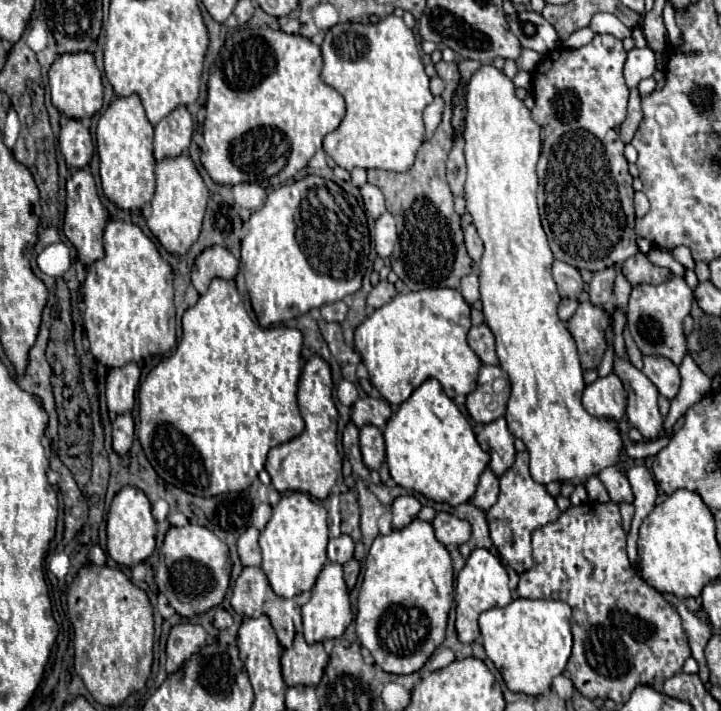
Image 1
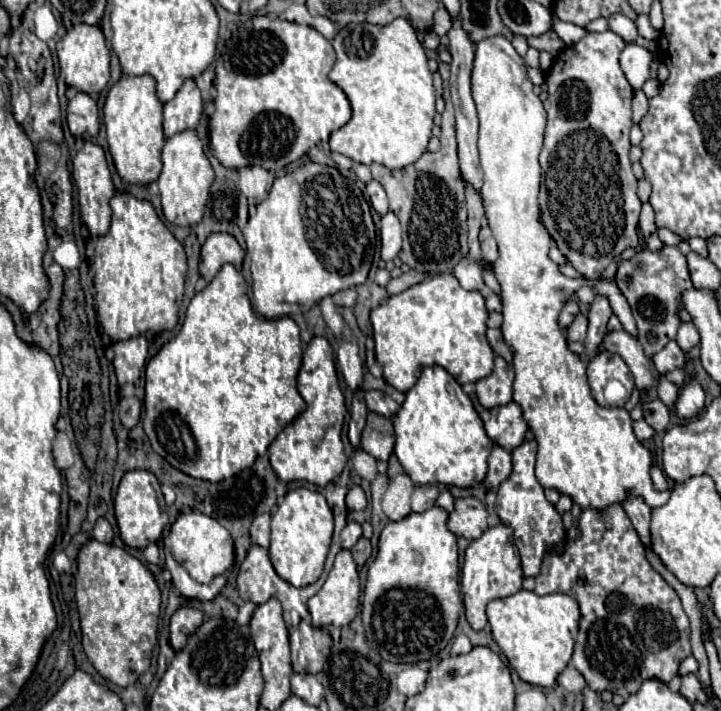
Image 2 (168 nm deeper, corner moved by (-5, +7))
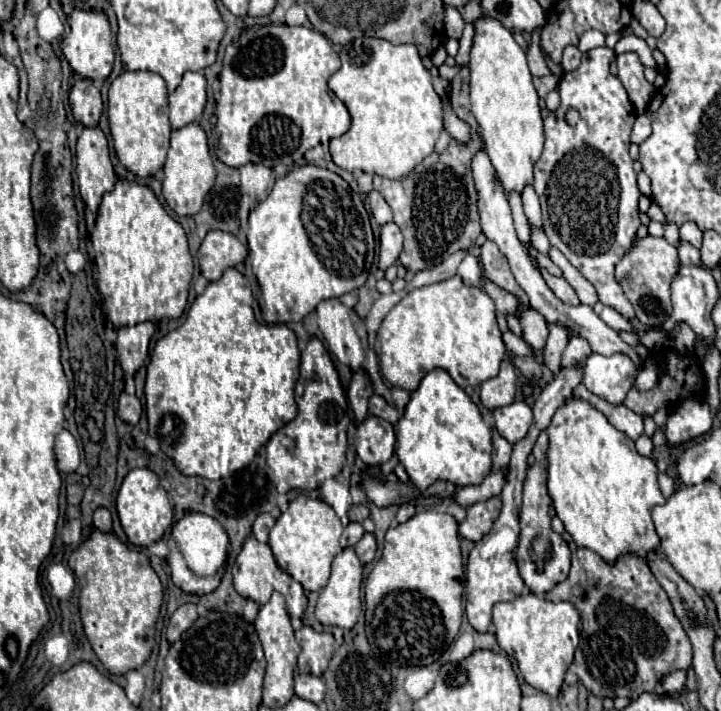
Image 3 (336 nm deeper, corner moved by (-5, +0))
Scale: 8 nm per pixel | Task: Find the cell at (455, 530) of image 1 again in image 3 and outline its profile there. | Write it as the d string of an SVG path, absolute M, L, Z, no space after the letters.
M489 499L483 503L473 503L467 507L467 517L463 523L459 523L459 537L469 541L481 541L493 527L495 517L499 517L501 501Z

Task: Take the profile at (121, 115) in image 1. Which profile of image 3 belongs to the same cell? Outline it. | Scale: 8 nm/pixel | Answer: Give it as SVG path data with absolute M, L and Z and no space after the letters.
M123 71L109 87L107 113L119 163L137 177L151 177L163 169L171 135L165 81L151 71Z

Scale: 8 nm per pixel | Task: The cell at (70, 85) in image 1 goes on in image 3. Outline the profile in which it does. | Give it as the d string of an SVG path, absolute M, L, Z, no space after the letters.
M75 9L69 15L69 25L71 31L69 35L61 41L61 51L65 59L69 61L71 69L81 77L81 79L91 79L91 81L105 81L113 69L113 45L111 45L111 29L105 13L95 11L95 13L83 13L81 9Z

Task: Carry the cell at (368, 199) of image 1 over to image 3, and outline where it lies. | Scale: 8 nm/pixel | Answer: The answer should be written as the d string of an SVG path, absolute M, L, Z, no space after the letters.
M371 191L369 193L369 205L371 205L371 213L375 217L375 221L379 225L385 225L389 221L393 221L393 215L391 215L391 209L387 205L387 201L381 197L379 191Z

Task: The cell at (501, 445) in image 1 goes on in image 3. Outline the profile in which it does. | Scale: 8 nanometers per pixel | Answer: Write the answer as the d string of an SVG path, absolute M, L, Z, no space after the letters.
M515 401L507 407L495 409L493 417L499 435L505 437L511 445L515 445L527 435L527 429L531 425L531 407L525 401Z

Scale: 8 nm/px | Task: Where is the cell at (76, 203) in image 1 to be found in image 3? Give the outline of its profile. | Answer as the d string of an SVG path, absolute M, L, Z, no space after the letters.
M99 127L83 129L83 133L79 135L75 171L85 207L91 213L97 213L101 197L109 193L117 183L117 175L109 159L107 139Z

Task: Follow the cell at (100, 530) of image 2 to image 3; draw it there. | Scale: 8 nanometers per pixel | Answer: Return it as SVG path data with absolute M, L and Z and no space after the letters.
M99 507L93 515L93 525L95 525L97 531L109 533L111 531L111 513L105 507Z

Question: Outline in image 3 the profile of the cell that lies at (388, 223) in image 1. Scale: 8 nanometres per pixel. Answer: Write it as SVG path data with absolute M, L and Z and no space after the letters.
M387 223L381 227L381 237L379 237L379 269L387 269L393 263L397 263L399 253L403 249L403 235L395 223Z

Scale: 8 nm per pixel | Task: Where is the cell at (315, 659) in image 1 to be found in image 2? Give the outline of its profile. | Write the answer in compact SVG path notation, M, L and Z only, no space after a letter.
M302 620L301 626L291 628L289 632L292 666L295 672L317 674L323 670L325 660L331 652L331 636L321 630L309 626Z

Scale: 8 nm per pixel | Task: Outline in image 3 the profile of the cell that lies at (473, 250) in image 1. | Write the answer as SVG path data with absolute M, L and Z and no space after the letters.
M485 241L481 245L481 261L485 265L485 277L489 277L491 281L495 281L501 289L507 289L509 293L517 295L521 299L523 305L527 305L527 295L519 289L509 265L507 265L507 259L505 255L499 251L499 247L493 243L493 241Z

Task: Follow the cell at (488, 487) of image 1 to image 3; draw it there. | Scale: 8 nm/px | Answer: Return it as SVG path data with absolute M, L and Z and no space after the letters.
M493 431L493 471L507 471L507 461L511 457L513 445L507 443L497 431Z

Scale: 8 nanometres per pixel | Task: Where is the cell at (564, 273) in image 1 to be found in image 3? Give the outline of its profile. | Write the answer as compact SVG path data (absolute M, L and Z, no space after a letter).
M535 231L533 233L533 237L531 237L531 243L533 243L533 247L541 253L541 255L549 255L549 241L547 241L547 235L543 233L543 231Z

